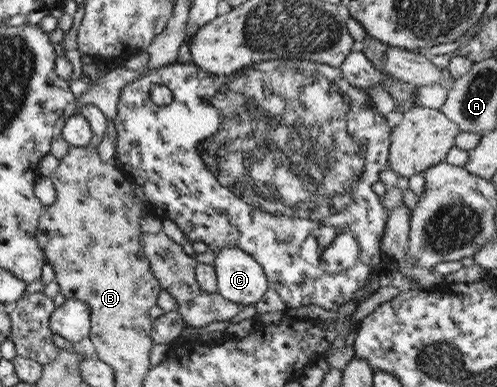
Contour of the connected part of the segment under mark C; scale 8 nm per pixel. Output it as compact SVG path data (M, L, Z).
M238 247L214 252L216 293L236 304L254 304L269 287L262 267Z

